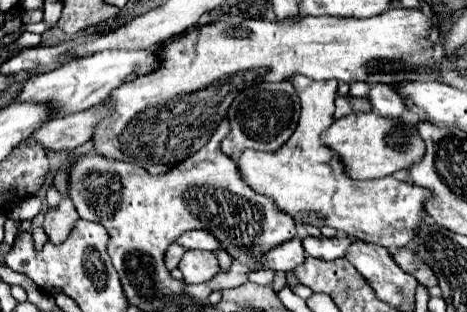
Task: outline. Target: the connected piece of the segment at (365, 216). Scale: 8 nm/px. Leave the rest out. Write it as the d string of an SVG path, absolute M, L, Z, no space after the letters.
M295 75L293 85L301 97L301 119L295 133L273 153L245 149L237 161L243 181L251 185L253 191L271 197L275 207L293 217L297 225L335 227L349 237L381 247L409 245L421 223L419 215L423 213L423 201L429 197L429 191L393 177L371 181L353 181L345 177L337 155L319 139L321 131L333 123L337 81L313 81Z

